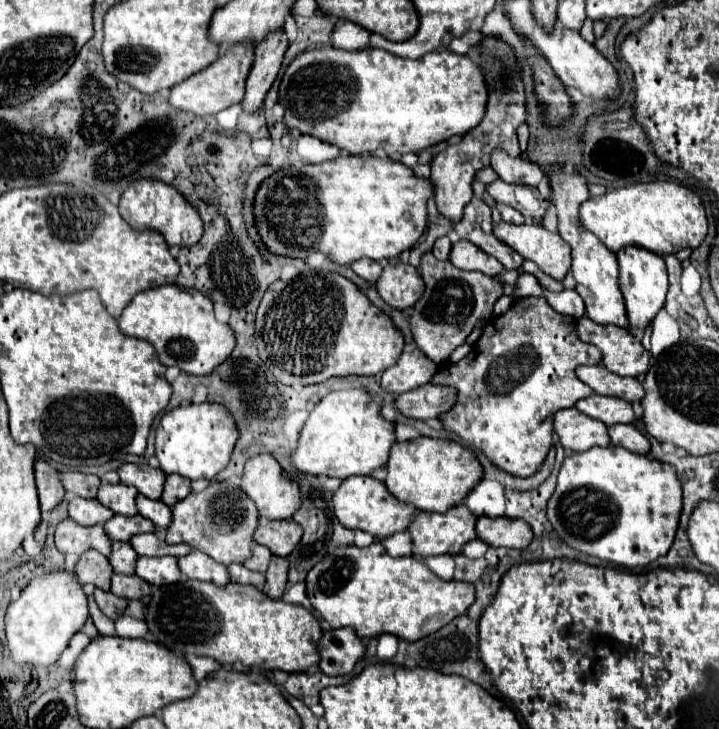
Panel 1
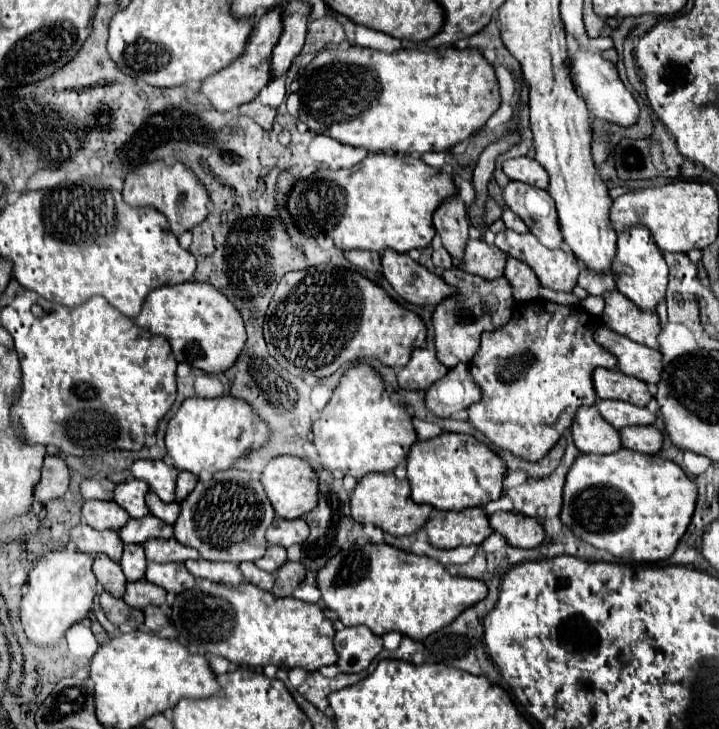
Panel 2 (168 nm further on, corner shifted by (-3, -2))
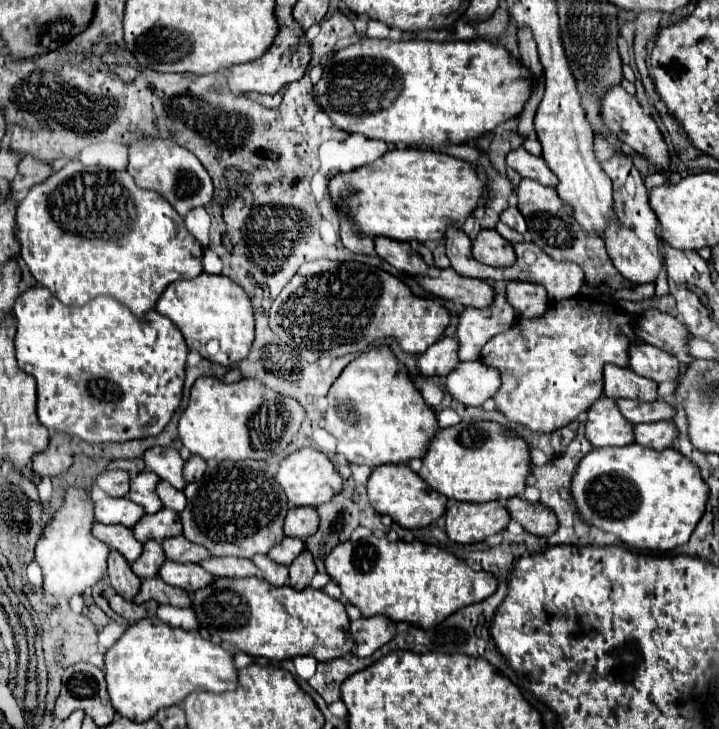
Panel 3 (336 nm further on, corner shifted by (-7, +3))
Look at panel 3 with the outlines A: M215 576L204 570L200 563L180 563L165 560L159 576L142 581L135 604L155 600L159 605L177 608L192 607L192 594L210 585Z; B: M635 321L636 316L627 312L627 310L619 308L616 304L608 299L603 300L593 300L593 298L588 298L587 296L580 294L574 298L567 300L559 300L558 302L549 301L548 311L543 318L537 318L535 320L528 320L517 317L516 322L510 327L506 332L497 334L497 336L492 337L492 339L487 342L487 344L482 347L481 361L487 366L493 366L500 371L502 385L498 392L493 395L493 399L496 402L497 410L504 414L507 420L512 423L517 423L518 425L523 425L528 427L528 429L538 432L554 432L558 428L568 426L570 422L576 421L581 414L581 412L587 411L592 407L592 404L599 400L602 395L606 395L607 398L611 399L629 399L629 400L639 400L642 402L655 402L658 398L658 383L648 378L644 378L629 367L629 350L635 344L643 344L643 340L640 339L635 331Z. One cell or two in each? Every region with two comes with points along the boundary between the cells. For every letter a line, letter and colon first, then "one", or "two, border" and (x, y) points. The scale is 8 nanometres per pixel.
A: two, border (158, 577), (161, 577), (167, 583), (185, 589), (191, 594)
B: two, border (628, 367), (607, 363), (602, 368), (603, 394)

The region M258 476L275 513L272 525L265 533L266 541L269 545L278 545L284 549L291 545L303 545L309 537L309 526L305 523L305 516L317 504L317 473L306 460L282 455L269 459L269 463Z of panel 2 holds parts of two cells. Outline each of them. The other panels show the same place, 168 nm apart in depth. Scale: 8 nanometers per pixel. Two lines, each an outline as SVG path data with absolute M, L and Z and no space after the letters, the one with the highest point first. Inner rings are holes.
M289 455L276 456L269 459L269 463L258 476L266 498L272 505L275 518L285 520L305 518L307 513L316 507L319 479L306 460Z
M302 517L290 520L274 518L265 533L269 545L278 545L284 549L288 549L291 545L303 545L308 537L309 526Z

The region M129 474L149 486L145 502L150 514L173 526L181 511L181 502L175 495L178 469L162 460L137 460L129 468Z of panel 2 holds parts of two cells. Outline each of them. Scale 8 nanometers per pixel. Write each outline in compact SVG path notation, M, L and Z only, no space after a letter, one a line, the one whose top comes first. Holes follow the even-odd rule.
M137 460L129 468L129 474L135 479L144 481L149 490L166 503L176 500L175 488L179 474L178 469L168 466L162 460Z
M148 490L147 495L145 495L145 502L150 514L164 521L167 525L173 526L175 521L178 520L181 511L181 502L178 500L166 503L160 500L154 491Z

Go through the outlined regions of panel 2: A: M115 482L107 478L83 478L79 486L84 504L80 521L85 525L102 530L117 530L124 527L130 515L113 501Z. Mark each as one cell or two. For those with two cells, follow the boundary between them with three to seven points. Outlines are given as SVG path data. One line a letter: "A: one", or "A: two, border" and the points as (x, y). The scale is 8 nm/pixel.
A: two, border (84, 500), (98, 499), (112, 500)

